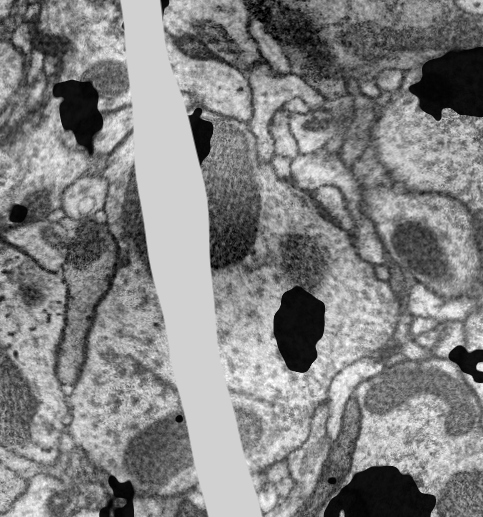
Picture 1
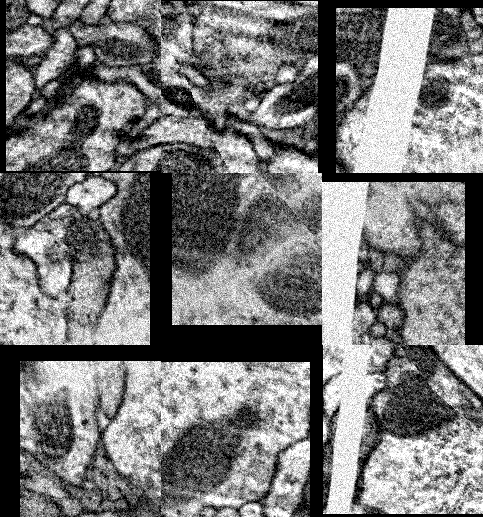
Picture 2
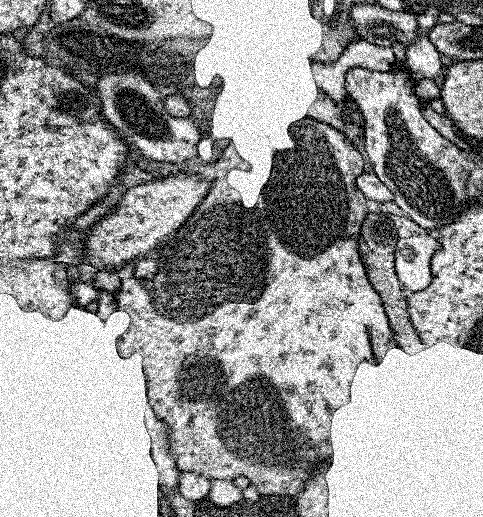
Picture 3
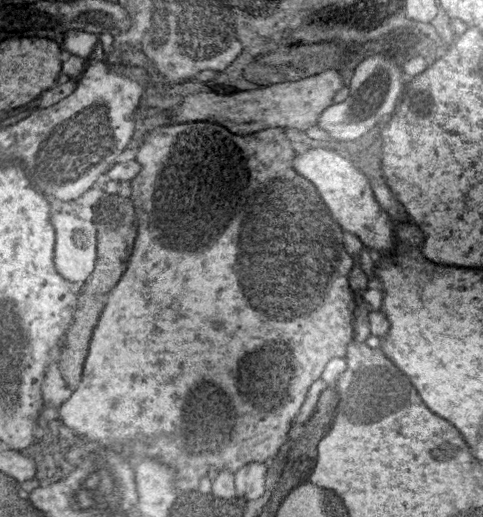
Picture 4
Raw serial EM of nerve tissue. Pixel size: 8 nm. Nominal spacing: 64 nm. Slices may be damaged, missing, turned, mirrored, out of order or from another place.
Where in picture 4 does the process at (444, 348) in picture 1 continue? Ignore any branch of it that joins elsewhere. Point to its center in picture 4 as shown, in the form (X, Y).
(378, 324)

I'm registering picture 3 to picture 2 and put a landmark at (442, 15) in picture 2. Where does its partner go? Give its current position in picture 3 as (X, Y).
(68, 19)

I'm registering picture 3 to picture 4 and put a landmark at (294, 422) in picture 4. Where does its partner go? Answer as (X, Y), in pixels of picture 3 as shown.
(154, 427)

